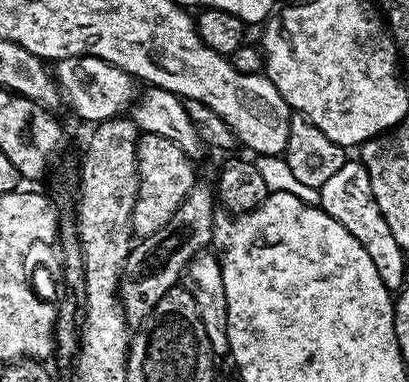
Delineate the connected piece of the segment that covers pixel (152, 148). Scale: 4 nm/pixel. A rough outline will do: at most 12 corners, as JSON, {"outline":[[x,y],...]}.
{"outline":[[144,134],[132,233],[149,238],[192,191],[193,159]]}

